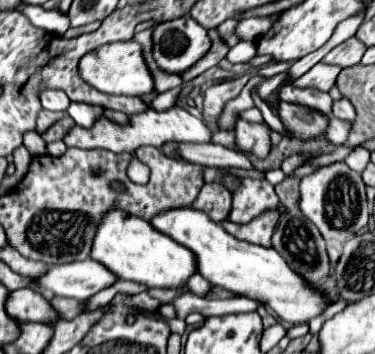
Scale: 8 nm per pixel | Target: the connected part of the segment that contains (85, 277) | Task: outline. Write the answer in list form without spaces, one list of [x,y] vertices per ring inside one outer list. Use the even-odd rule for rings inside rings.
[[[86,259],[54,265],[46,275],[42,275],[36,281],[40,283],[40,287],[52,291],[54,295],[84,301],[96,295],[98,291],[112,287],[118,281],[118,277],[114,277],[110,269],[98,265],[98,261]]]

